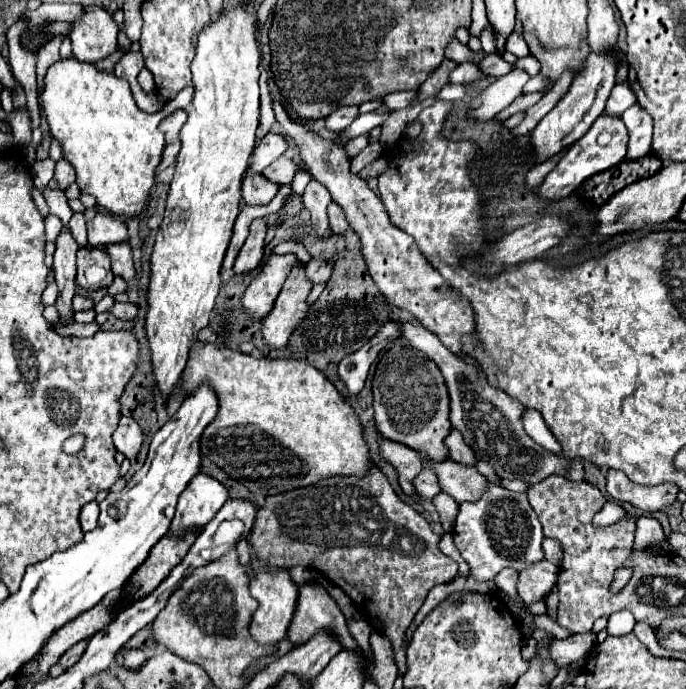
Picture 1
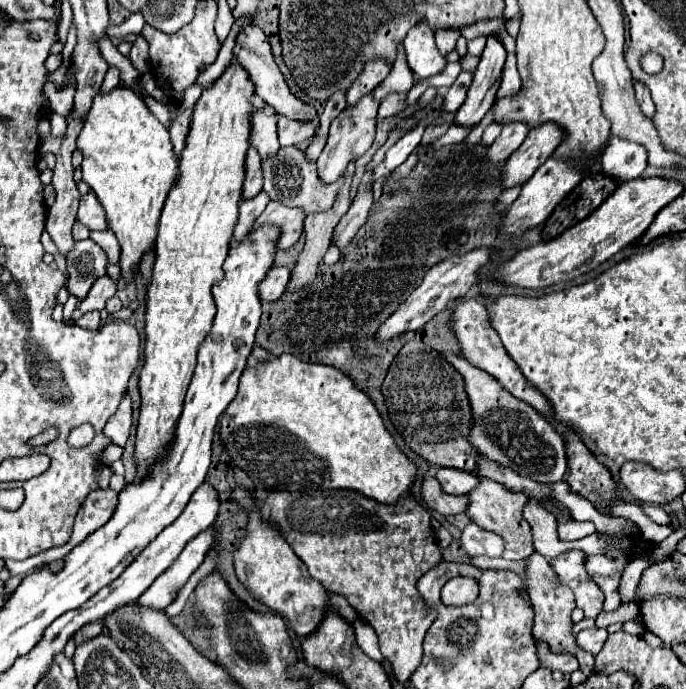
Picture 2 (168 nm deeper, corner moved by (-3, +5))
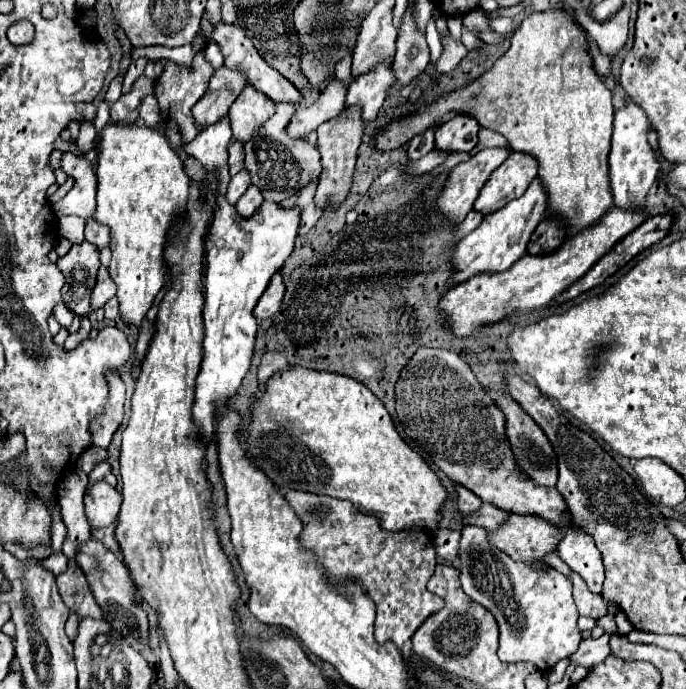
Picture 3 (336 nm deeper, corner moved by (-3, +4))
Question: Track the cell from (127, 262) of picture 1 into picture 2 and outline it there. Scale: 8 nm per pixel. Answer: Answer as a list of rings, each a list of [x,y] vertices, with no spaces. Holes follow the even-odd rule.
[[[101,230],[101,232],[91,232],[91,236],[89,236],[93,242],[97,242],[103,250],[105,250],[105,254],[107,254],[107,258],[109,258],[109,262],[111,264],[117,264],[117,260],[119,260],[119,242],[117,242],[117,238],[113,236],[113,232],[111,230]]]

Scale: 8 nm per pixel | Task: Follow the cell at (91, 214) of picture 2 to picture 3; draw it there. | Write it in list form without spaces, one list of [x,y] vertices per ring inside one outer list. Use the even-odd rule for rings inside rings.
[[[63,153],[61,169],[75,179],[73,189],[57,203],[53,203],[53,211],[57,217],[77,215],[83,219],[93,219],[95,213],[95,189],[97,179],[91,165],[85,159],[79,159],[73,153]]]

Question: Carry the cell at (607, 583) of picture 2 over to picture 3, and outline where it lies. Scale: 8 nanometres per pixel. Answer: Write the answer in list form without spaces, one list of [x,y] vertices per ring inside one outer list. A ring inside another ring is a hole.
[[[565,513],[565,517],[561,517],[559,529],[561,529],[561,535],[563,535],[561,541],[559,541],[559,545],[557,545],[561,559],[571,567],[571,571],[579,573],[579,575],[585,579],[587,587],[593,589],[593,593],[601,593],[605,575],[603,575],[601,553],[597,551],[597,547],[595,547],[595,543],[593,543],[593,537],[589,537],[589,533],[585,533],[585,529],[581,529],[581,527],[575,525],[571,519],[567,519],[567,513]]]

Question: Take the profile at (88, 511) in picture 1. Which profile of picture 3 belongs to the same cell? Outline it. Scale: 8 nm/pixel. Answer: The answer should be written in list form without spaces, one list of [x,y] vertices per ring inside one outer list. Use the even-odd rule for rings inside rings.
[[[105,481],[95,483],[85,495],[85,515],[91,529],[101,529],[115,523],[121,509],[121,493]]]

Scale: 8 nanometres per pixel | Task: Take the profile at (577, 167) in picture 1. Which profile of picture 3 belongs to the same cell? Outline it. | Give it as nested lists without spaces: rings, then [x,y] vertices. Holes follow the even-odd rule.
[[[533,179],[527,191],[519,199],[513,199],[499,211],[485,215],[481,225],[475,231],[471,231],[467,237],[463,237],[453,251],[453,267],[457,269],[453,281],[461,283],[471,275],[483,273],[483,271],[505,271],[519,257],[523,257],[533,229],[541,223],[541,219],[547,213],[547,199],[549,197],[543,189],[541,179]]]

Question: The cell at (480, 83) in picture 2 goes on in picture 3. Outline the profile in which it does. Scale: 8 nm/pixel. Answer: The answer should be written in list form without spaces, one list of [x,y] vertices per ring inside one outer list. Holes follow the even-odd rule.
[[[459,113],[459,117],[453,117],[437,129],[435,147],[443,151],[471,151],[477,145],[479,129],[477,121],[465,113]]]

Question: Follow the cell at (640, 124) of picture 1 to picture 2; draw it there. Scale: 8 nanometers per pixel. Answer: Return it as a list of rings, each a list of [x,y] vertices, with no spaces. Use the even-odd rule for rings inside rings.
[[[621,136],[609,138],[605,152],[601,156],[601,170],[605,176],[617,180],[617,186],[641,178],[645,168],[647,168],[645,148]]]

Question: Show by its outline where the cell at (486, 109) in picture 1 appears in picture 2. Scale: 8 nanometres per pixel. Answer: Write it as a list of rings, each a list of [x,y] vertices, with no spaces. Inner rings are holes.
[[[451,126],[443,136],[439,136],[435,142],[427,144],[429,148],[443,148],[443,146],[449,146],[449,144],[459,144],[465,140],[465,136],[469,134],[469,128],[457,128],[457,126]]]

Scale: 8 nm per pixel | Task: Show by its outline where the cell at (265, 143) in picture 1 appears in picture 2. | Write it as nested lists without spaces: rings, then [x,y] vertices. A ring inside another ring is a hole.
[[[281,116],[279,118],[279,142],[281,146],[291,146],[291,144],[299,144],[305,140],[311,140],[315,134],[315,124],[311,120],[291,120]]]

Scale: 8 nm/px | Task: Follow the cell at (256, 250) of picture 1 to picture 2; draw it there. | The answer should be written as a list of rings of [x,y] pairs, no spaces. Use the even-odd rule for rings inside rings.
[[[269,202],[267,208],[263,210],[263,214],[255,220],[255,226],[259,224],[277,224],[281,228],[281,240],[279,240],[279,248],[291,248],[301,232],[303,232],[303,208],[289,208],[281,202]]]

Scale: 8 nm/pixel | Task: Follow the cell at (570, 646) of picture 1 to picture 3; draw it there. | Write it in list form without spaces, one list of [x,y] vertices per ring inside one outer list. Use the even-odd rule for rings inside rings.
[[[601,635],[599,639],[585,639],[581,641],[579,649],[569,657],[573,665],[581,665],[591,669],[591,665],[597,665],[599,661],[605,661],[609,655],[609,635]]]

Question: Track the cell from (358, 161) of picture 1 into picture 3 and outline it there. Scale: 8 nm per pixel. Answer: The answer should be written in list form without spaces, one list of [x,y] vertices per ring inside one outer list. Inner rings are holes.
[[[279,103],[275,115],[251,141],[245,143],[245,169],[251,173],[251,183],[261,189],[267,201],[281,203],[283,199],[297,193],[297,189],[303,189],[309,185],[309,181],[315,181],[321,175],[321,155],[317,147],[303,139],[291,139],[285,135],[285,125],[289,123],[295,109],[297,107],[291,103]]]

